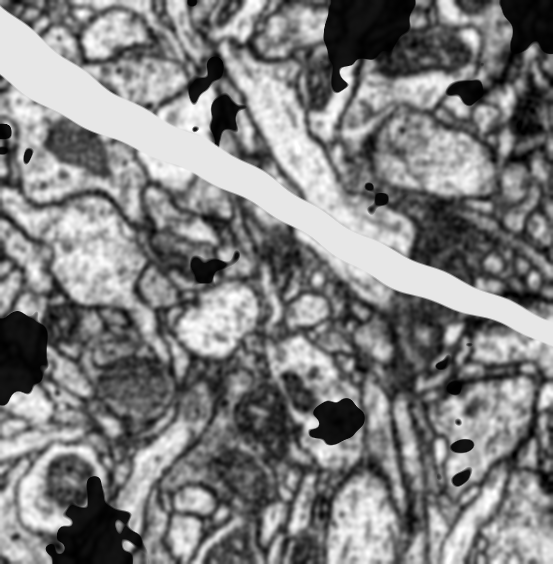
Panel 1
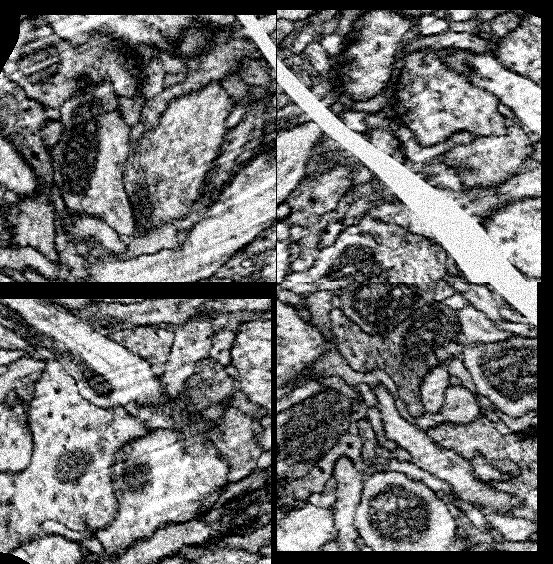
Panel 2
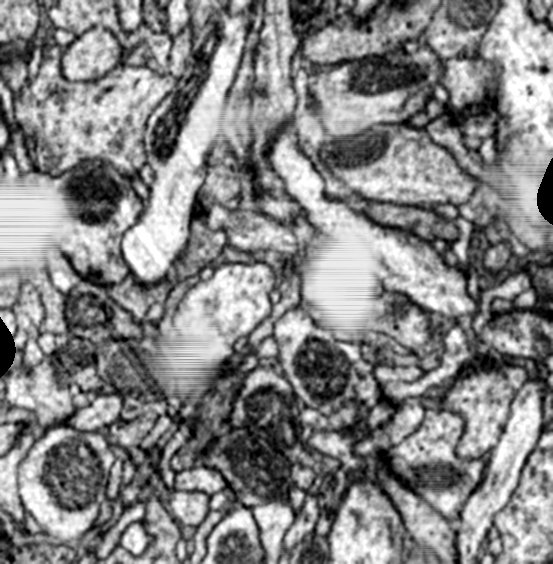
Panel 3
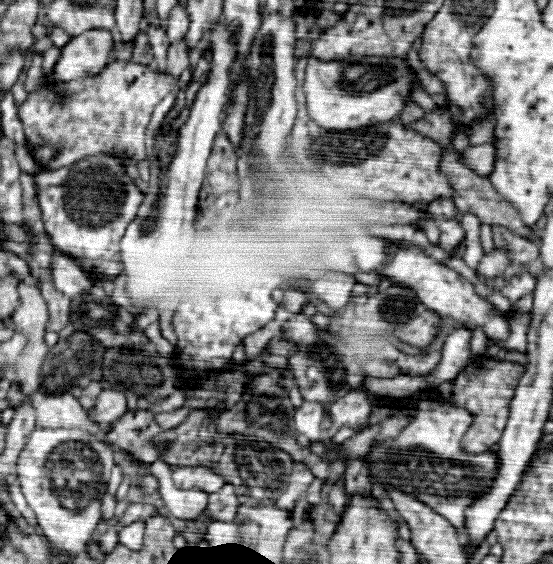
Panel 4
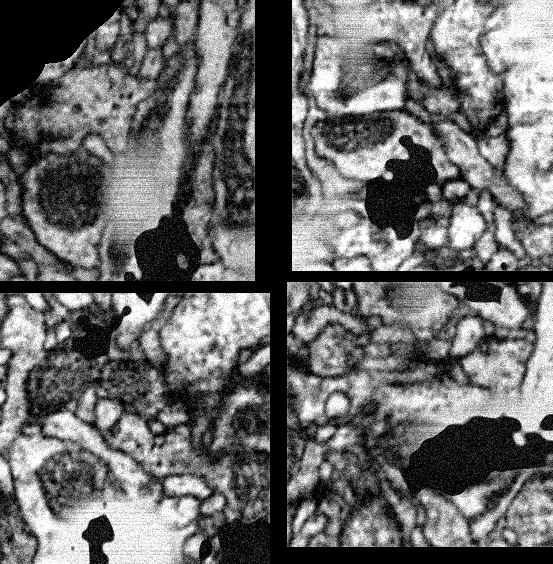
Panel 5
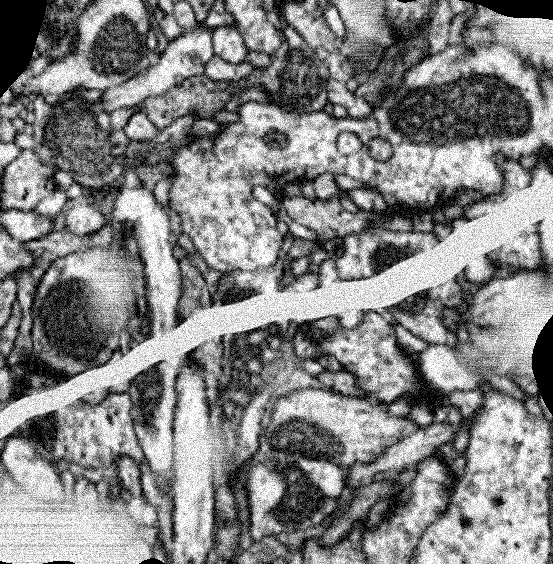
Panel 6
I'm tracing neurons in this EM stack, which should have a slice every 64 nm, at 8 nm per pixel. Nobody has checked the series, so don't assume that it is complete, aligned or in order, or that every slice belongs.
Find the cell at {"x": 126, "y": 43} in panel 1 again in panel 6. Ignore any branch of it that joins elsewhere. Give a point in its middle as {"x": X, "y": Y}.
{"x": 27, "y": 460}

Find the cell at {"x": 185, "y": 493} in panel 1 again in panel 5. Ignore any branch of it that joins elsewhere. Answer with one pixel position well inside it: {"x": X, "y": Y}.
{"x": 177, "y": 486}

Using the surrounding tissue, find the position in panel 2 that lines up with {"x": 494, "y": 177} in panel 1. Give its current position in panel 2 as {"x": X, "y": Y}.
{"x": 222, "y": 81}

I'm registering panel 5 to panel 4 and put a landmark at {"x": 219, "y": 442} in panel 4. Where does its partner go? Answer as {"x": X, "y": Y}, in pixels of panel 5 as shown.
{"x": 212, "y": 452}

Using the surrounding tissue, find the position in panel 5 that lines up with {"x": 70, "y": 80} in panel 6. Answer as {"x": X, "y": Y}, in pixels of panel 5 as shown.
{"x": 29, "y": 446}

